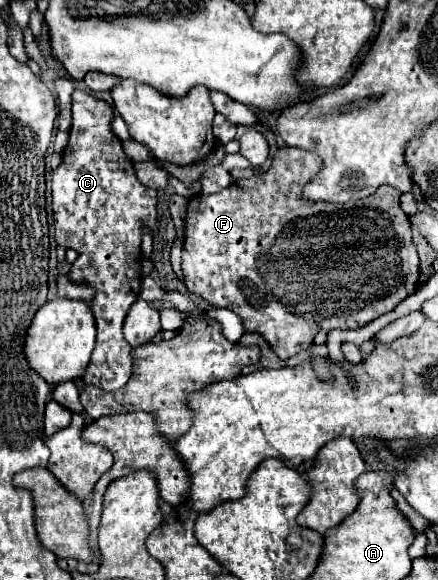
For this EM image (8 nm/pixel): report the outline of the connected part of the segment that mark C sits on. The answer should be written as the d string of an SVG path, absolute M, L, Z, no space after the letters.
M75 91L73 93L73 121L71 121L71 131L69 131L69 143L67 143L67 147L65 147L65 151L63 151L63 163L53 171L53 175L51 175L51 193L53 193L53 217L55 217L55 241L57 241L57 245L61 245L61 247L67 247L67 249L75 249L77 253L79 253L79 257L77 257L77 261L71 265L71 271L69 271L69 277L73 279L73 281L77 281L77 283L89 283L89 285L93 285L95 287L95 299L93 299L93 303L91 303L91 309L93 309L93 315L95 315L95 321L97 321L97 345L95 345L95 351L93 351L93 355L91 355L91 363L89 363L89 367L87 367L87 371L85 371L85 375L83 375L83 381L85 383L89 383L89 385L95 385L95 387L101 387L103 391L117 391L117 389L121 389L127 381L129 381L129 377L131 377L131 367L133 367L133 359L131 359L131 345L125 341L125 337L123 337L123 319L125 319L125 315L127 315L127 311L129 311L129 307L133 305L133 301L137 299L137 295L139 295L139 289L141 289L141 225L145 223L153 233L157 231L157 191L155 189L149 189L149 187L145 187L145 185L141 185L139 183L139 179L137 179L137 175L135 175L135 169L133 169L133 163L127 159L127 155L123 153L123 147L121 147L121 141L119 141L119 137L111 131L111 121L113 121L113 107L109 105L109 103L105 103L105 101L101 101L101 99L97 99L97 97L93 97L93 95L89 95L89 93L85 93L85 91Z

